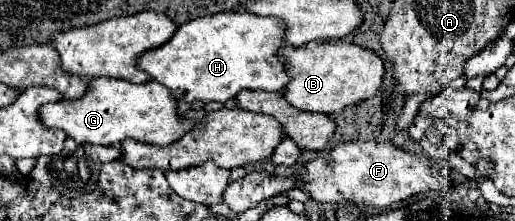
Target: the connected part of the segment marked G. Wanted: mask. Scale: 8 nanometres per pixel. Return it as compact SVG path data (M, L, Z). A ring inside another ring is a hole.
M94 78L90 90L82 100L64 100L54 104L44 104L40 108L40 118L48 128L60 128L78 144L104 144L114 146L126 138L134 138L146 144L166 146L176 142L182 134L194 128L194 122L178 114L178 102L166 86L158 82L130 84L126 80Z

